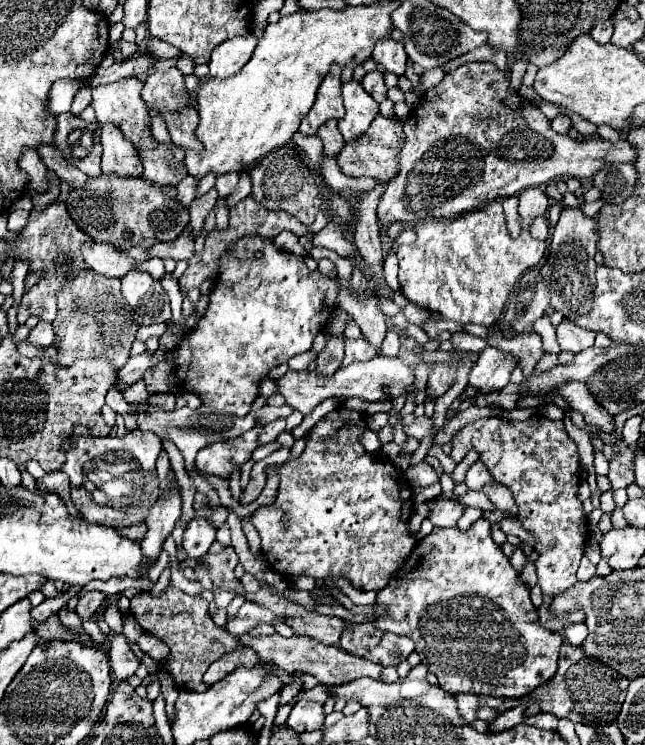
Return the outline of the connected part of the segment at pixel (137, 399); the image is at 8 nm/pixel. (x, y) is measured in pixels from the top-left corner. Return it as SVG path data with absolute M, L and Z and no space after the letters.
M143 379L125 388L122 395L128 403L136 404L137 406L145 403L149 396Z

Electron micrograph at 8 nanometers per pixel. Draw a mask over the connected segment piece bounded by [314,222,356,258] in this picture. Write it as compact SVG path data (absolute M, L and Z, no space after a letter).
M330 222L314 238L315 246L321 246L336 252L345 258L356 249L354 243L347 241L343 237L343 226L340 223Z

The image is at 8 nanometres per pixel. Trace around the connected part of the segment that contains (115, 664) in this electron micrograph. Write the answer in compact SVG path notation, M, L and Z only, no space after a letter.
M109 631L109 641L111 641L111 647L109 647L109 663L111 663L111 669L113 669L115 677L119 681L123 681L123 679L127 679L129 675L133 675L137 671L139 659L129 649L129 643L127 643L125 635L115 633L115 631Z

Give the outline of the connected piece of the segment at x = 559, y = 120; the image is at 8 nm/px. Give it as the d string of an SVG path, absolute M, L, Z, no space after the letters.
M561 114L551 121L551 128L562 135L568 135L571 125L571 120L567 116Z

